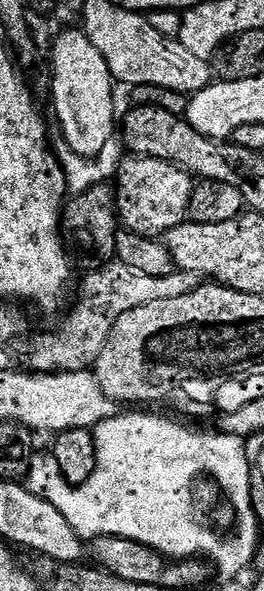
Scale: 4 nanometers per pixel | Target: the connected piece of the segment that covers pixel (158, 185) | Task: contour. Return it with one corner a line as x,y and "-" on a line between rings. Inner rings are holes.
125,156
117,169
114,188
116,212
125,230
156,239
189,220
194,178
174,163
153,157

